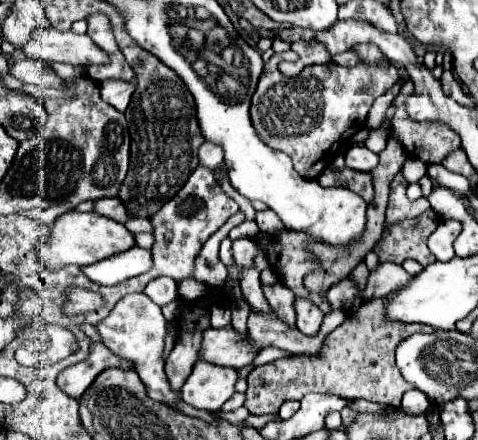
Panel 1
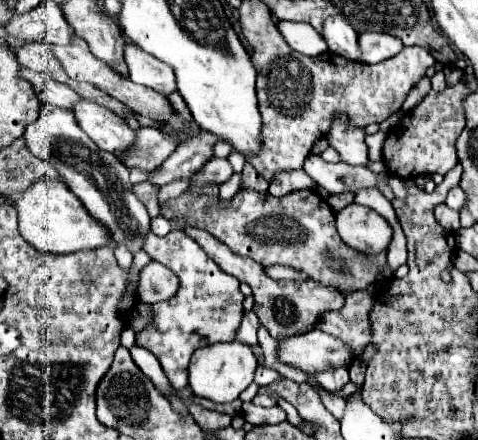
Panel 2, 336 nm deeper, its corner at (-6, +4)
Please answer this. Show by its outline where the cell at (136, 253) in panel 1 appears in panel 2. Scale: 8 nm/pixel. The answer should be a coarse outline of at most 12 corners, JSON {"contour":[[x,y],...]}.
{"contour":[[115,246],[115,258],[121,268],[133,264],[133,252],[127,246]]}

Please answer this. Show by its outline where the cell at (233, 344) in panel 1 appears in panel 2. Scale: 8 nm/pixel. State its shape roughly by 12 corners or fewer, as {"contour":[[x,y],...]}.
{"contour":[[317,328],[277,340],[277,360],[303,372],[353,354]]}

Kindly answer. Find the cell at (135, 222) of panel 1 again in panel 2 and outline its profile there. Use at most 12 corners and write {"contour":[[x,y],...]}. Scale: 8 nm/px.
{"contour":[[184,231],[143,250],[181,280],[137,344],[171,386],[197,348],[235,340],[245,296]]}

